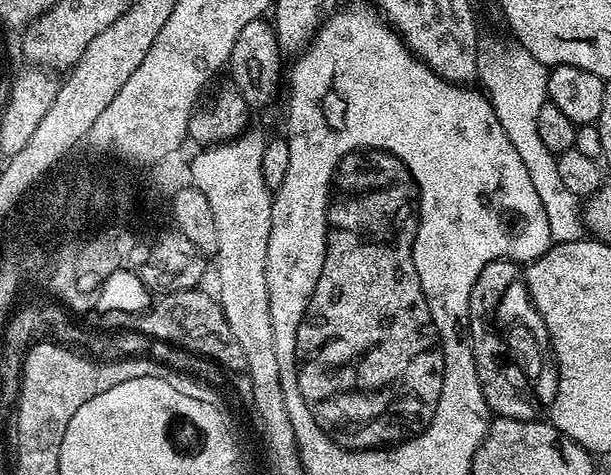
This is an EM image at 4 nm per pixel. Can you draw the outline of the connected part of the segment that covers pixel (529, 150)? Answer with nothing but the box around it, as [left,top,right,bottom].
[477,39,587,243]

